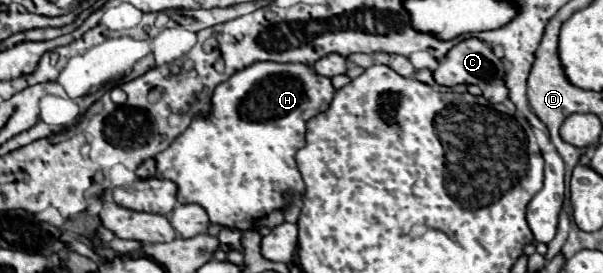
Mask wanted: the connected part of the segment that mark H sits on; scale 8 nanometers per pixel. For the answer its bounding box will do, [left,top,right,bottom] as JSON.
[155,62,335,232]

